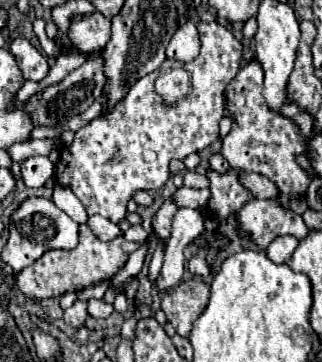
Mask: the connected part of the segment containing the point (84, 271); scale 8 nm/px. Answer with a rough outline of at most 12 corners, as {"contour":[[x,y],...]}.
{"contour":[[98,240],[48,250],[16,278],[30,298],[110,280],[140,244]]}

